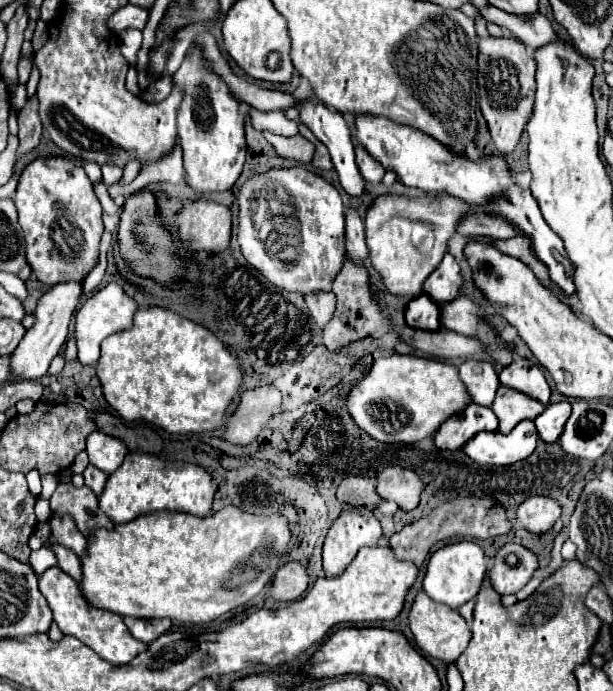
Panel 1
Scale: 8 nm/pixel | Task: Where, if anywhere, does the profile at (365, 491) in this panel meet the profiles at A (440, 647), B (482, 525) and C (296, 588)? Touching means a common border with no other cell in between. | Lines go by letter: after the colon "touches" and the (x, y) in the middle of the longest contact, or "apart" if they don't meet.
A: apart
B: apart
C: apart

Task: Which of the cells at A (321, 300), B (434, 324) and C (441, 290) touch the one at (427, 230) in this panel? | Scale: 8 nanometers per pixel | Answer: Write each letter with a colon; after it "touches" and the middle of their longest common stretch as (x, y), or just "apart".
A: apart
B: touches (416, 296)
C: touches (431, 272)

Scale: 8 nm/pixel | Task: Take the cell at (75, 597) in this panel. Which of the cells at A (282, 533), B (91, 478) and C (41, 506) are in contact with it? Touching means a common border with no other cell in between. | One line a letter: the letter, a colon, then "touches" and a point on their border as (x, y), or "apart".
A: touches (95, 606)
B: apart
C: apart

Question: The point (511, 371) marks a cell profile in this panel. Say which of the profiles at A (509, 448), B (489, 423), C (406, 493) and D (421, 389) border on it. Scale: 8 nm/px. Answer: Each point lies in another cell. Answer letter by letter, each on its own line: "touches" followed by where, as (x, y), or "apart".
A: apart
B: apart
C: apart
D: apart

